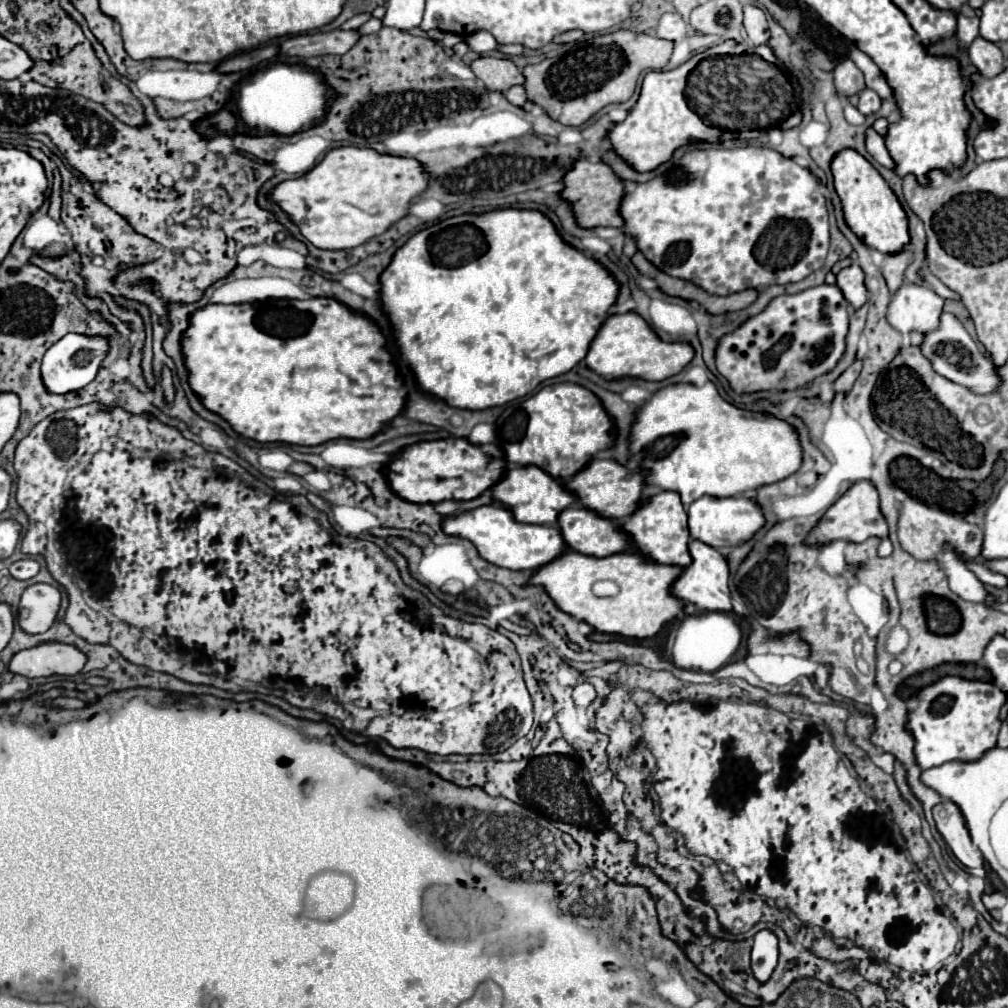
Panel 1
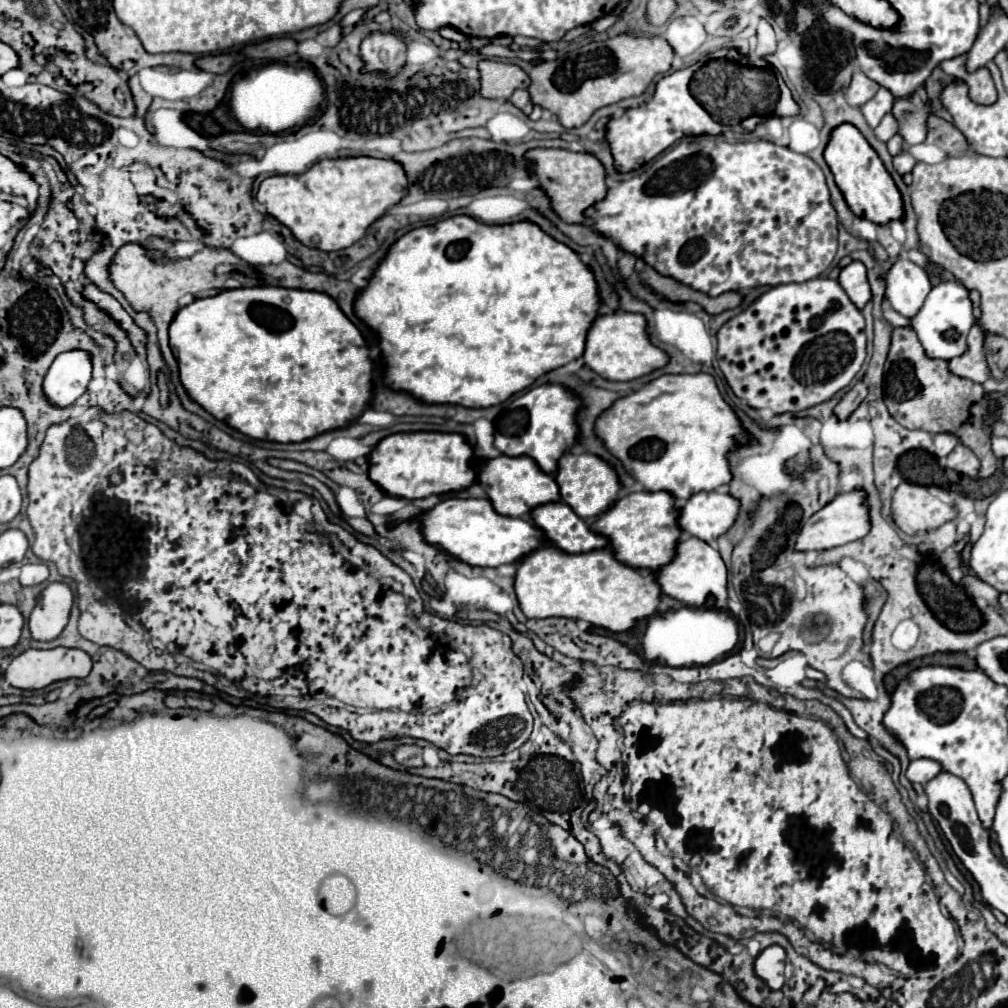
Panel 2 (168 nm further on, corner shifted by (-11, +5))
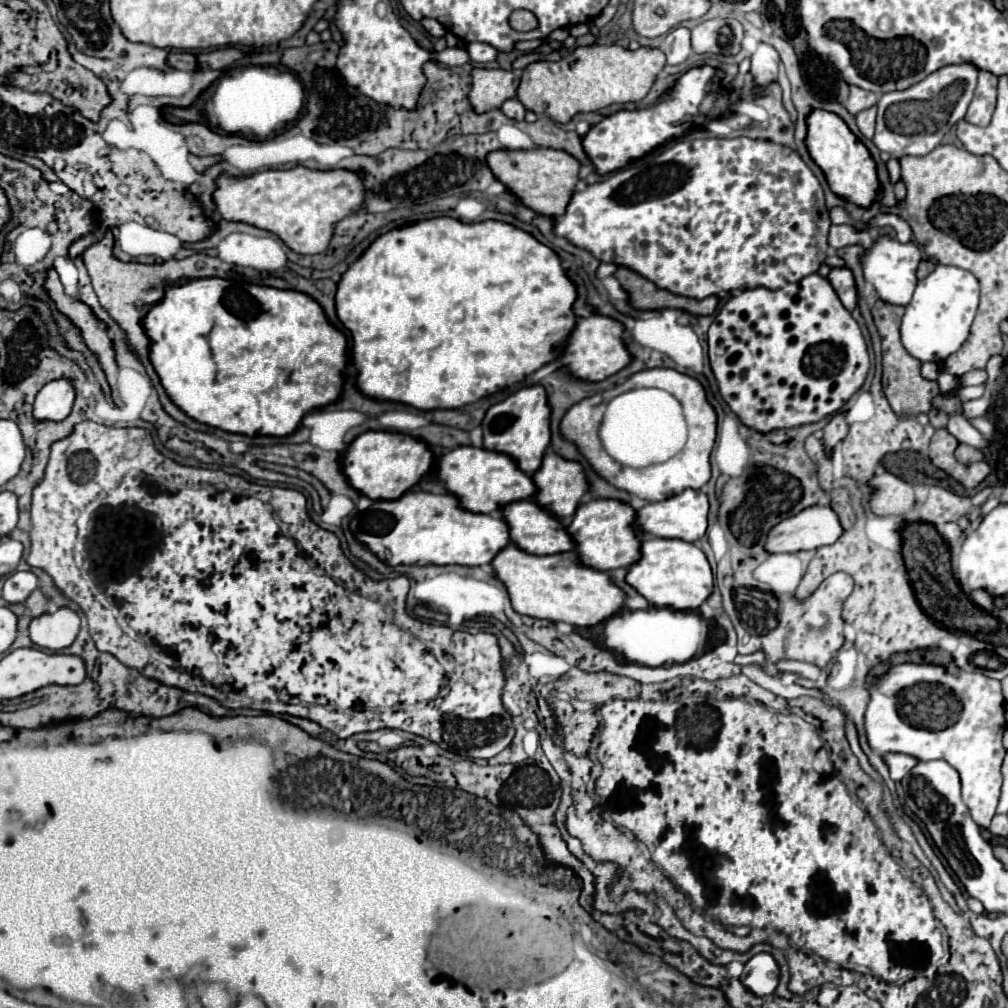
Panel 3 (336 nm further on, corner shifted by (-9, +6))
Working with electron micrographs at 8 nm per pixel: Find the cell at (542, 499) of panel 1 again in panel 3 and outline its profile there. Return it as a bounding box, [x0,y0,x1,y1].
[432,445,536,513]

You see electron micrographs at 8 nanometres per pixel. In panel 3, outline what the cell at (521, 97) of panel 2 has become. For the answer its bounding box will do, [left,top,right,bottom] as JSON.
[502,99,524,121]

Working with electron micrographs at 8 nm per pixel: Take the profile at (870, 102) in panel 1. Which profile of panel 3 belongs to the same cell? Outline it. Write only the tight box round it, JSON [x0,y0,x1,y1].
[856,107,876,139]

